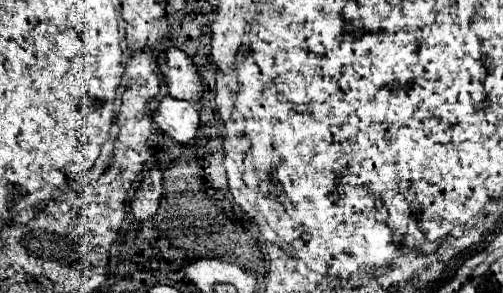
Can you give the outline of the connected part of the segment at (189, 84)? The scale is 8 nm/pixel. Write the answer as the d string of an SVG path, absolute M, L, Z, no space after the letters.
M170 46L168 50L160 52L158 64L168 84L170 96L188 102L200 100L200 96L204 94L204 84L196 72L192 58L188 58L182 50Z

